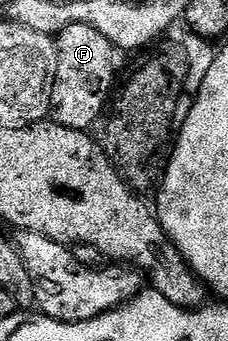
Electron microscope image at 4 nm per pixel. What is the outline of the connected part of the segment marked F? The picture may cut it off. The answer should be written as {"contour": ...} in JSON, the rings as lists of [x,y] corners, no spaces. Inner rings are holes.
{"contour":[[[73,24],[59,32],[56,43],[58,61],[50,103],[53,123],[81,132],[93,129],[93,124],[101,118],[102,111],[104,116],[111,103],[115,91],[114,79],[118,76],[120,50],[108,42],[100,30],[92,30],[92,26],[83,24]]]}

